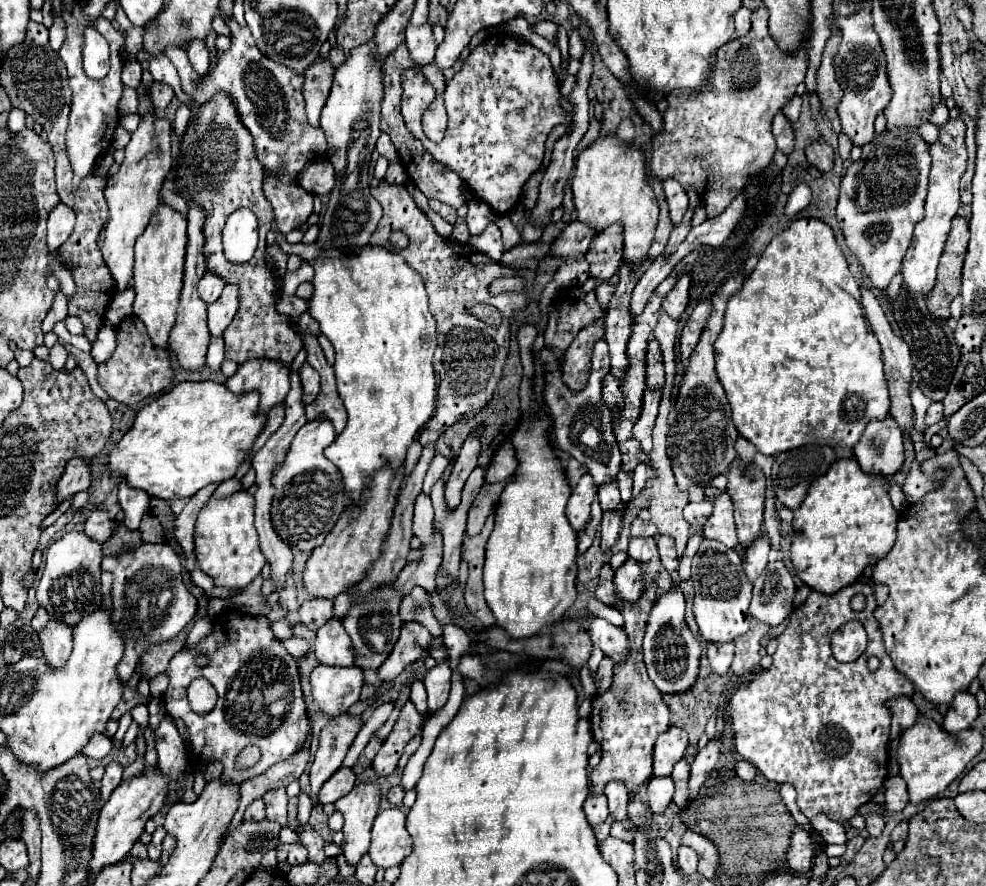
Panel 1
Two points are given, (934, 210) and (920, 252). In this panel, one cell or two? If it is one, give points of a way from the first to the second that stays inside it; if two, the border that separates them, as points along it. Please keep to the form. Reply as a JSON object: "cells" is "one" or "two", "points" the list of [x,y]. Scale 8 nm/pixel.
{"cells":"one","points":[[932,232]]}

